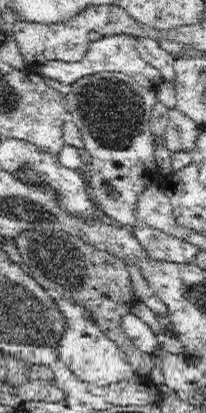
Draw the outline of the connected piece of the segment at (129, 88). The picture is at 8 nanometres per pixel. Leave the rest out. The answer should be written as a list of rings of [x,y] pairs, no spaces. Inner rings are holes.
[[[97,73],[78,78],[72,82],[70,92],[65,96],[68,117],[80,131],[83,147],[92,155],[92,170],[86,174],[90,193],[95,202],[105,210],[107,216],[115,224],[138,226],[132,210],[136,204],[136,196],[151,182],[154,172],[158,172],[153,150],[150,118],[152,110],[158,104],[156,93],[141,86],[128,73]]]

